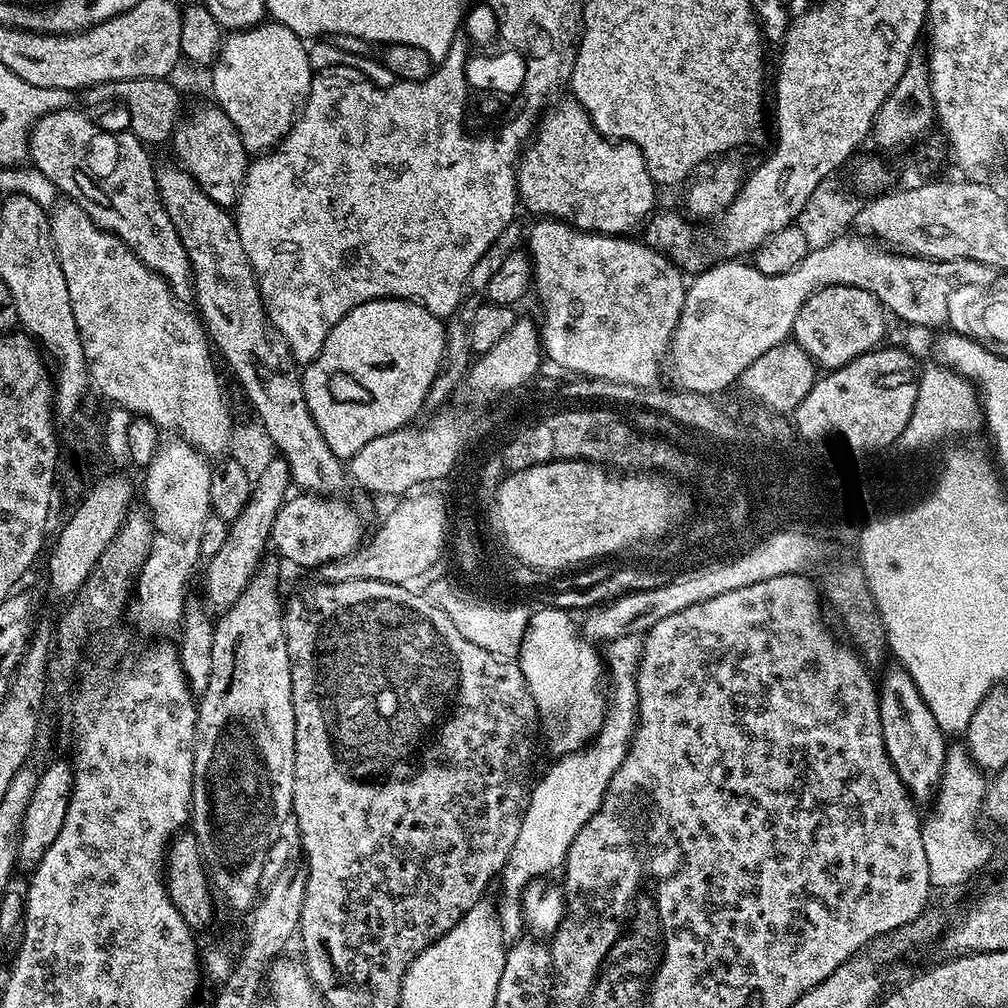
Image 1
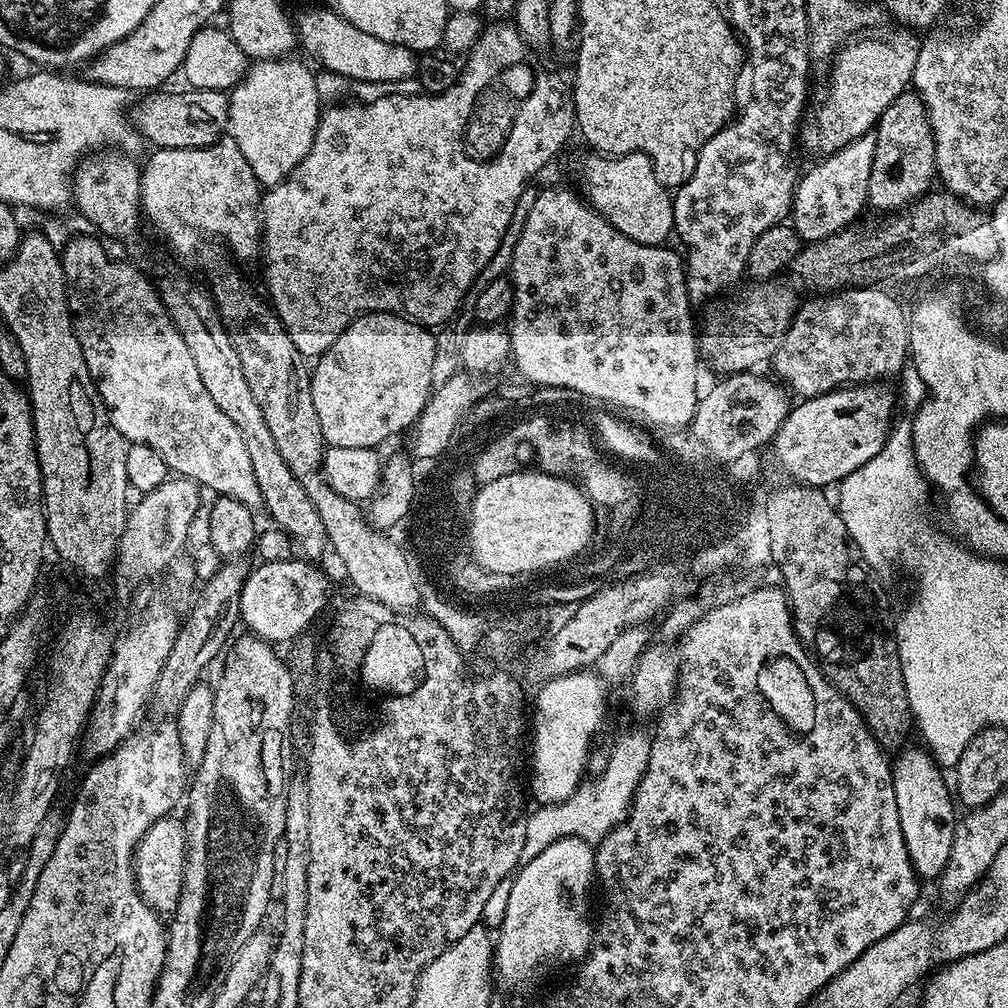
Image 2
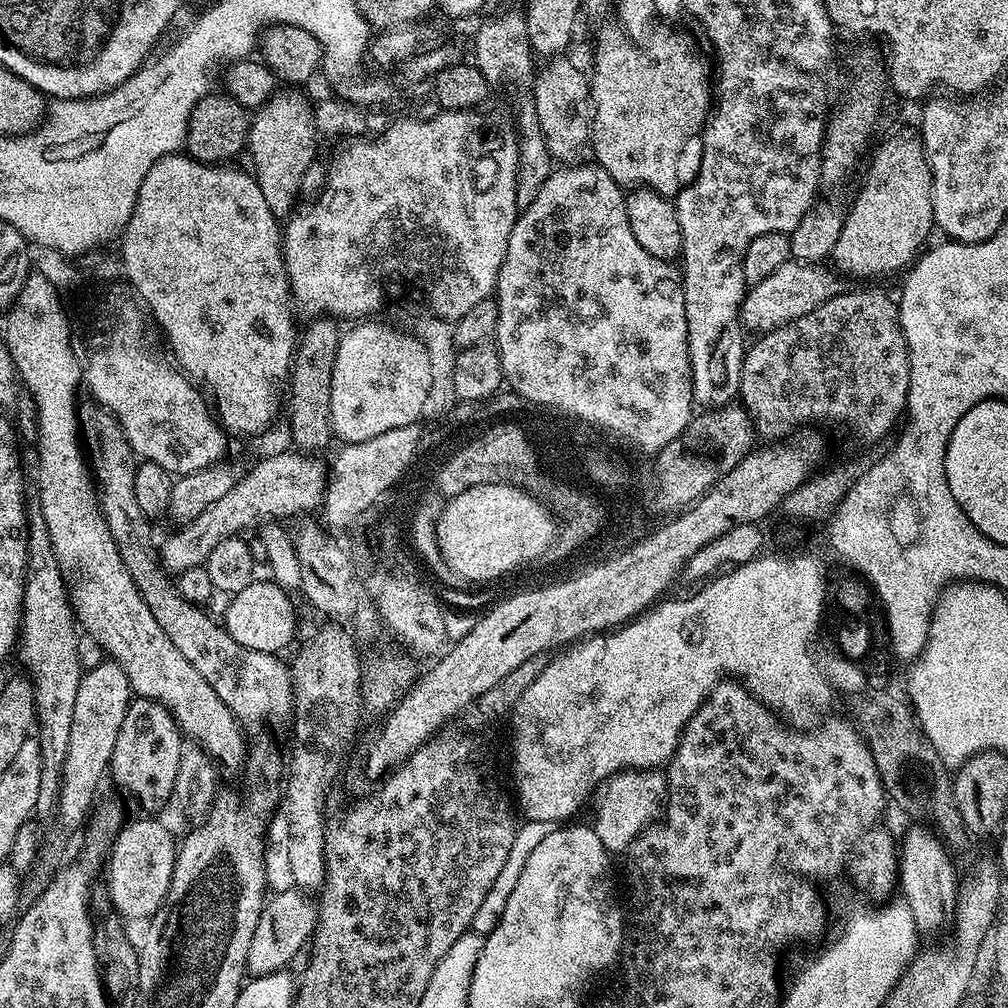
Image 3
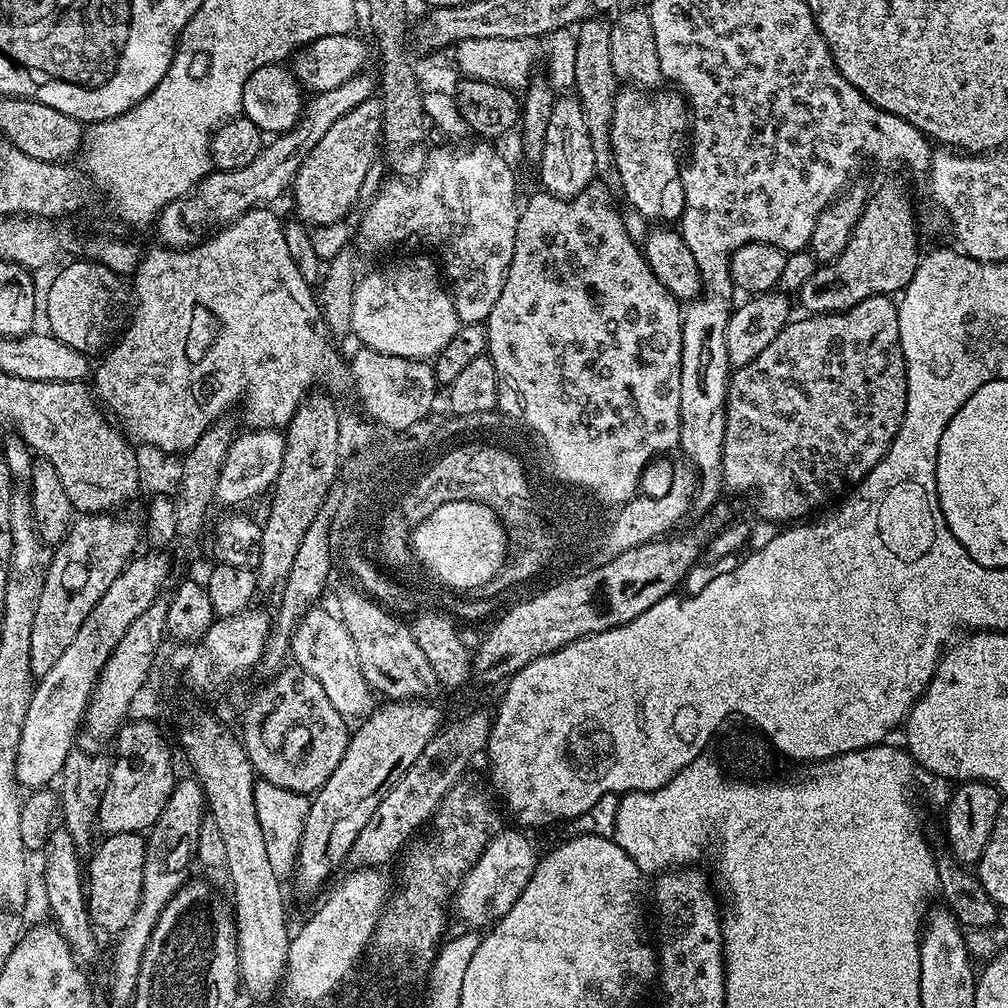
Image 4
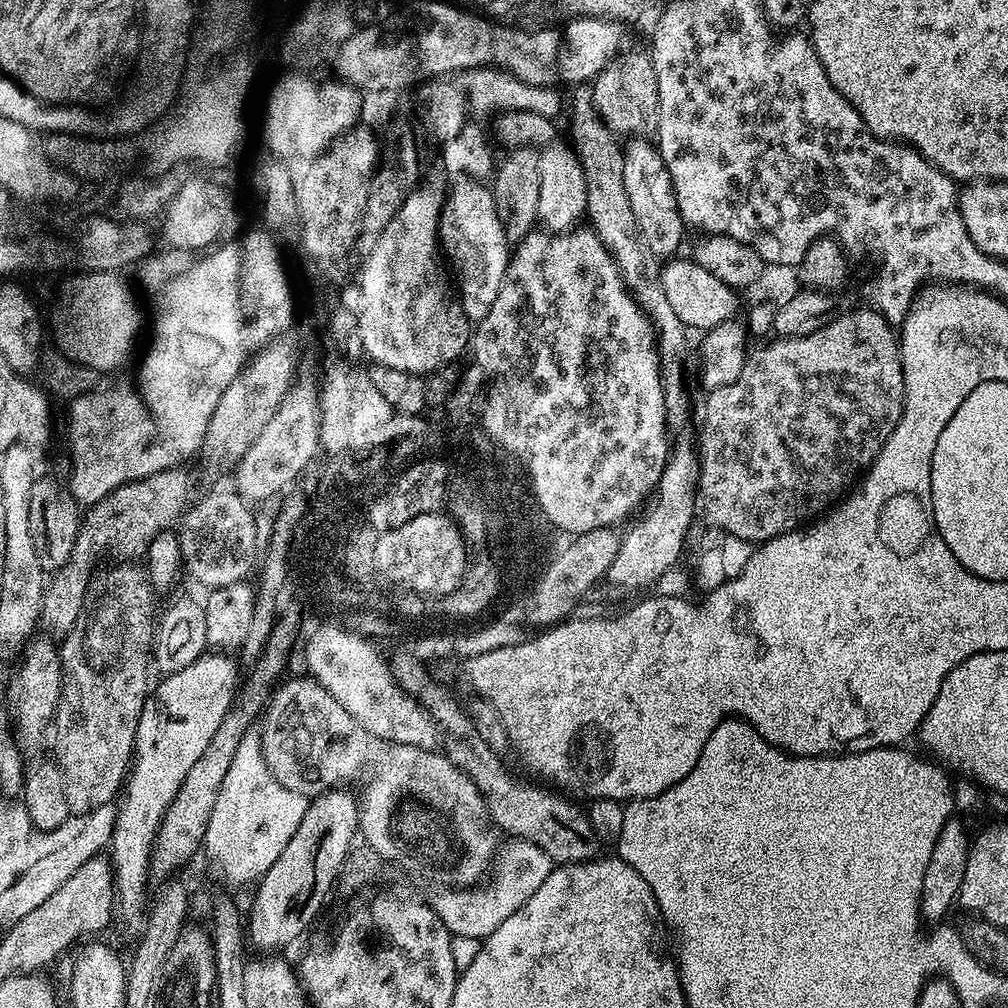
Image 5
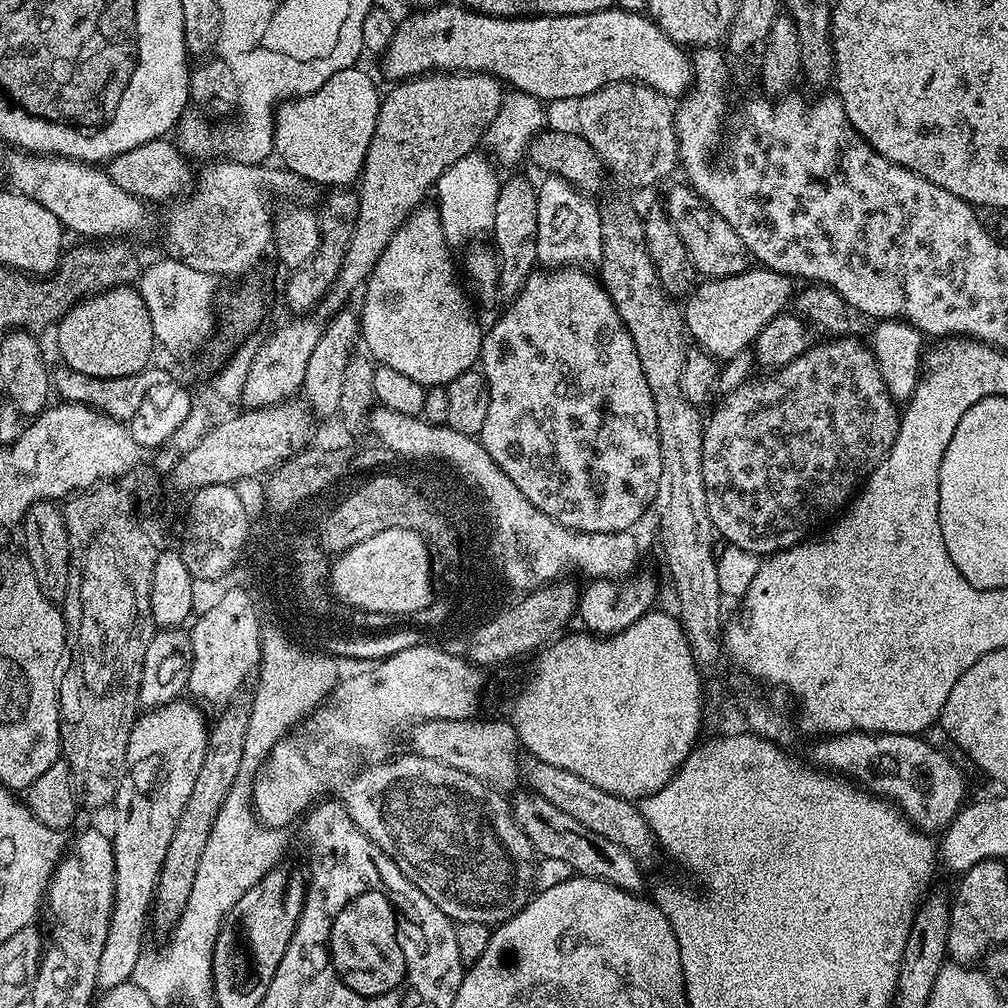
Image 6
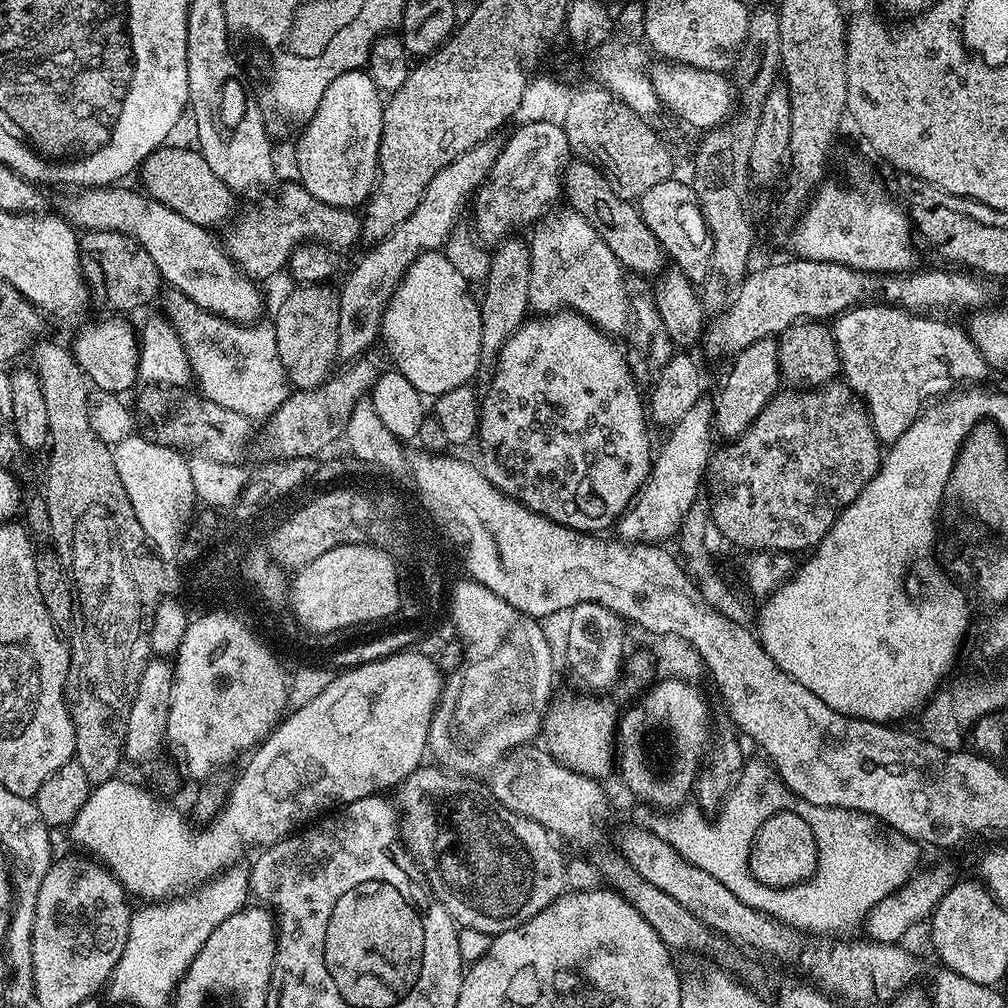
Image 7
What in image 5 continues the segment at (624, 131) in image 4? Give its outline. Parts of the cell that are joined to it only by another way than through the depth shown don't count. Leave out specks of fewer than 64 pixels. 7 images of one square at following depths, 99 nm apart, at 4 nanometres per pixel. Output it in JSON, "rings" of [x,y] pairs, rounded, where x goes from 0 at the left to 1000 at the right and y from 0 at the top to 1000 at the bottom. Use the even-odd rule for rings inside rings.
{"rings":[[[631,137],[622,144],[619,164],[621,165],[622,188],[625,192],[625,204],[629,204],[629,212],[641,240],[645,240],[645,248],[649,248],[652,256],[667,256],[679,242],[681,223],[675,214],[675,205],[671,202],[671,188],[663,172],[663,164],[655,156],[654,146],[643,137]]]}

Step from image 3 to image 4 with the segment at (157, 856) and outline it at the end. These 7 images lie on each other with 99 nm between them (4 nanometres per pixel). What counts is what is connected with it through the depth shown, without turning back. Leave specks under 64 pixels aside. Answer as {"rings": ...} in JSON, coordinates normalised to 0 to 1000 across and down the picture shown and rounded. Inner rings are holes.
{"rings":[[[108,826],[103,835],[94,840],[91,854],[85,857],[85,888],[90,902],[91,916],[96,922],[104,921],[111,927],[118,927],[133,911],[137,895],[141,891],[141,867],[145,833],[140,826]]]}

